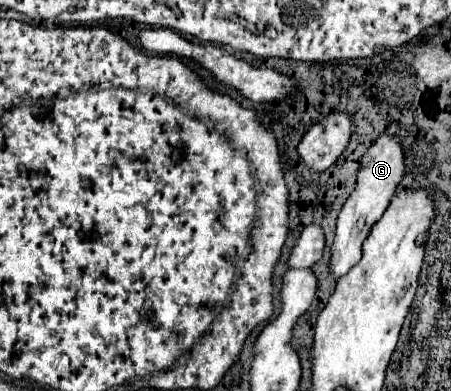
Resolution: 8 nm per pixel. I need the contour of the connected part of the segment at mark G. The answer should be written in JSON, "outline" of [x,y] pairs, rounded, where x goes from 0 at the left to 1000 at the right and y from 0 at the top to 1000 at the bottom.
{"outline":[[[847,338],[803,399],[794,455],[789,455],[789,481],[763,517],[763,532],[749,552],[749,588],[741,604],[736,665],[732,665],[732,696],[741,711],[763,706],[785,675],[794,675],[794,665],[803,660],[803,614],[816,604],[834,563],[847,558],[896,445],[900,445],[900,419],[896,419],[896,384],[891,384],[887,358],[869,343]]]}

